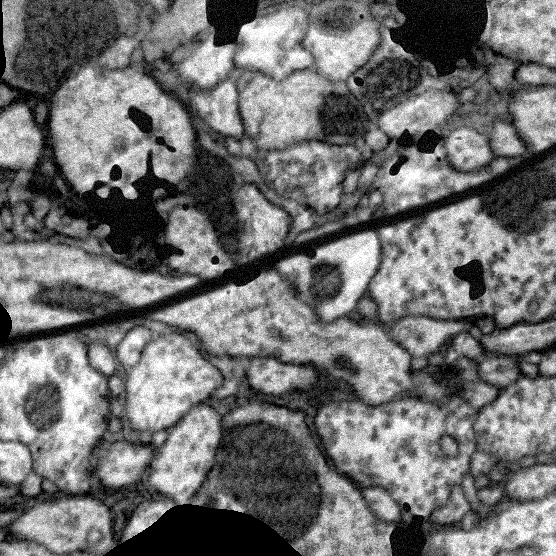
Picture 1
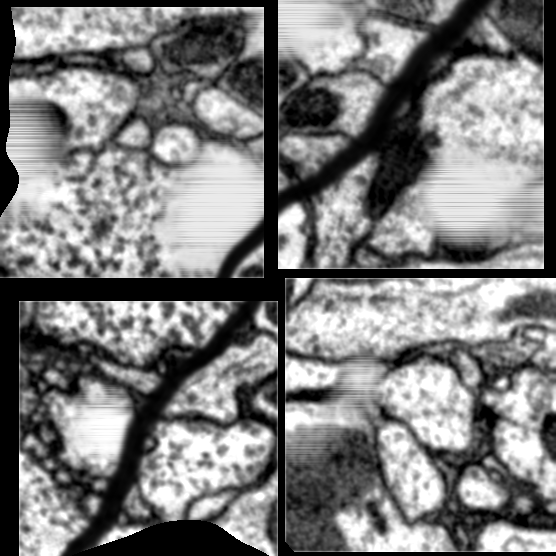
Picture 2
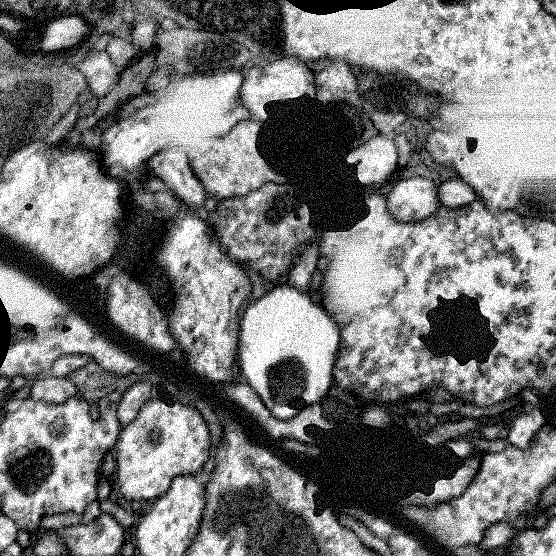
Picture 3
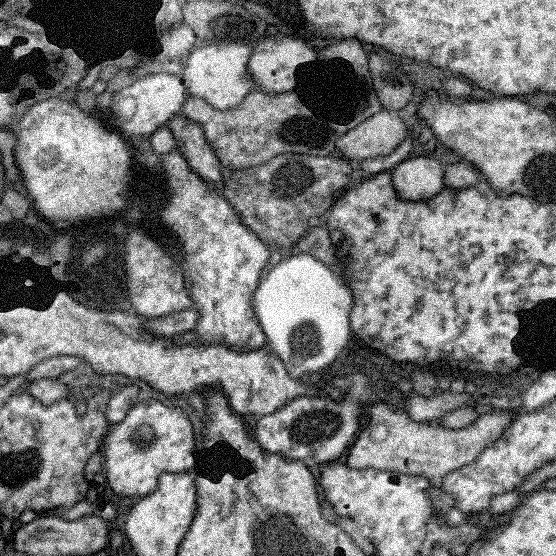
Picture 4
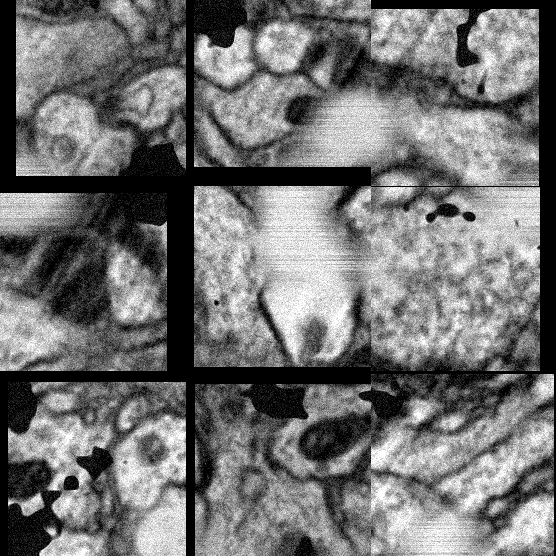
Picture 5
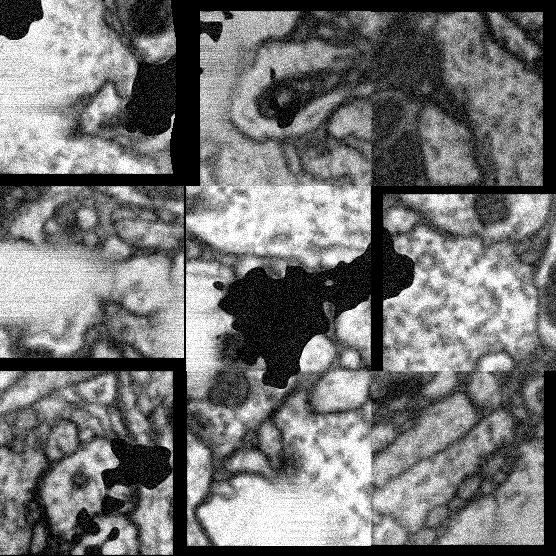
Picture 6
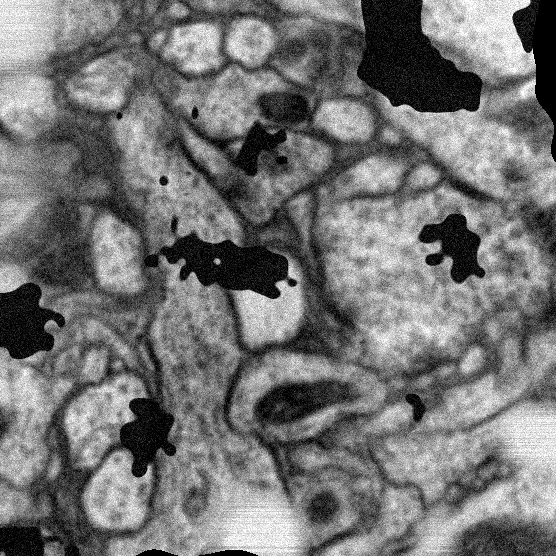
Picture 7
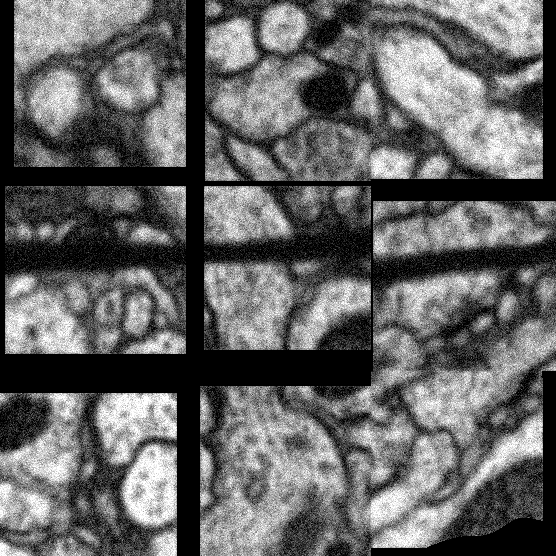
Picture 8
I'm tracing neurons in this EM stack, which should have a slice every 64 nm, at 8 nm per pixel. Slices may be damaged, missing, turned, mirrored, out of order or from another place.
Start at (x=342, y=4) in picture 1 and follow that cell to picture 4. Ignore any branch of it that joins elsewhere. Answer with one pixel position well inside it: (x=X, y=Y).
(x=280, y=66)

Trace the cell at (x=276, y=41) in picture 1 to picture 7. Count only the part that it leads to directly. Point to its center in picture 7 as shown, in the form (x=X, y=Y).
(x=195, y=49)

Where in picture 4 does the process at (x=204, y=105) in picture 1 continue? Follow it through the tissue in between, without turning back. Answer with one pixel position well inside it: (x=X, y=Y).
(x=190, y=139)

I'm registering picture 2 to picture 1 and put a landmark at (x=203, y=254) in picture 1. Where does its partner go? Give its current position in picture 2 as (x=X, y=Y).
(x=397, y=226)

